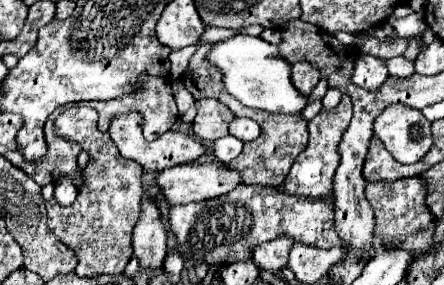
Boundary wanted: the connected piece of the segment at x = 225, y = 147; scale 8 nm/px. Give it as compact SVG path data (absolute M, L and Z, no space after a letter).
M224 136L214 142L214 154L222 164L228 164L242 152L242 142L234 136Z

